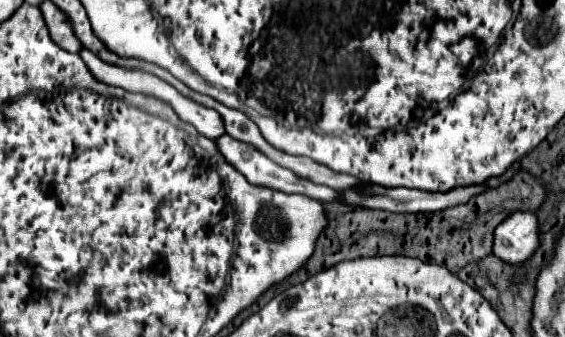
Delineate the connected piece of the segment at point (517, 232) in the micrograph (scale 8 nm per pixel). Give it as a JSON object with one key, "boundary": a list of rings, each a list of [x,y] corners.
{"boundary":[[[512,213],[494,233],[494,255],[510,265],[520,265],[538,247],[538,217],[534,213]]]}

